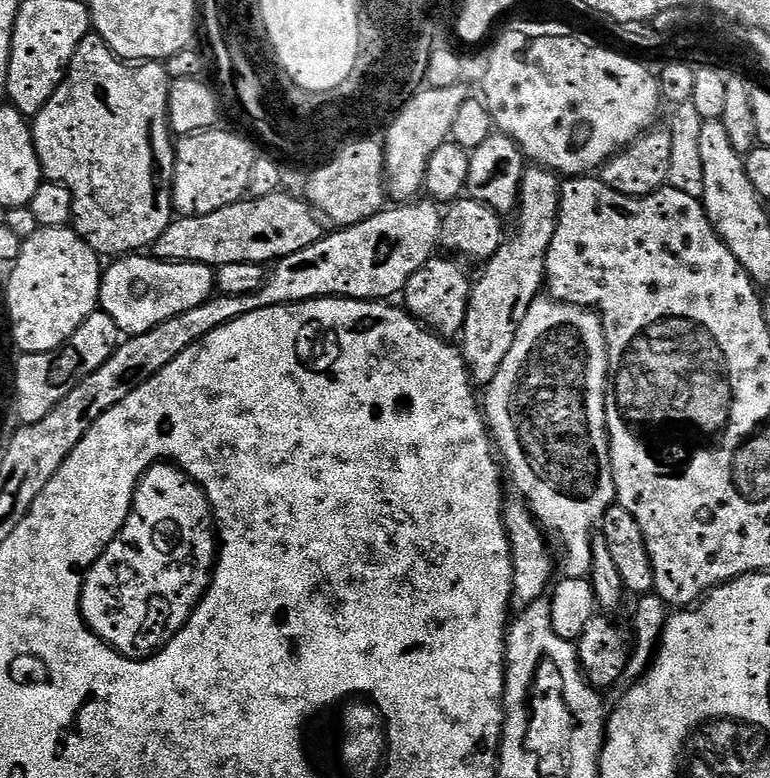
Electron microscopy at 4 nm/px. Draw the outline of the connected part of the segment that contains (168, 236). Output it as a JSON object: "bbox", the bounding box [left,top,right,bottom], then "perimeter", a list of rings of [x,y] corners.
{"bbox":[154,191,322,265],"perimeter":[[[287,191],[271,192],[269,196],[245,198],[222,210],[214,210],[205,216],[180,216],[173,219],[168,229],[156,240],[154,256],[158,260],[171,260],[173,264],[259,264],[271,265],[277,260],[286,258],[306,246],[314,246],[322,235],[322,220],[303,199],[295,200],[287,196]]]}

